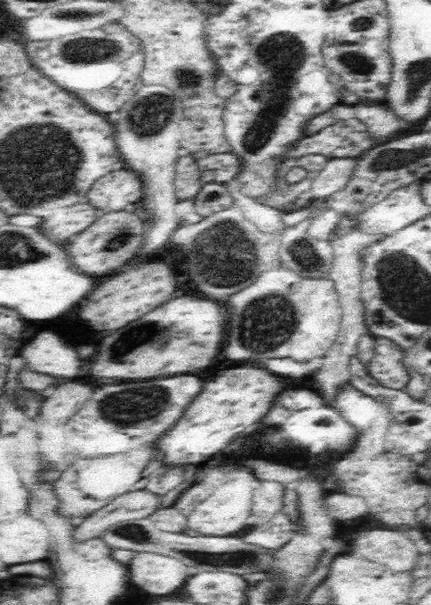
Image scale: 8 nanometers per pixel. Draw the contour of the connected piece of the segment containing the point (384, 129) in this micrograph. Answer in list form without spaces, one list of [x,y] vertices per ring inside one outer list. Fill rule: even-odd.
[[[374,104],[374,106],[356,106],[354,110],[356,110],[356,118],[362,120],[362,122],[366,122],[370,126],[371,134],[375,134],[375,136],[402,130],[408,124],[403,118],[400,120],[386,106],[378,106],[378,104]]]

